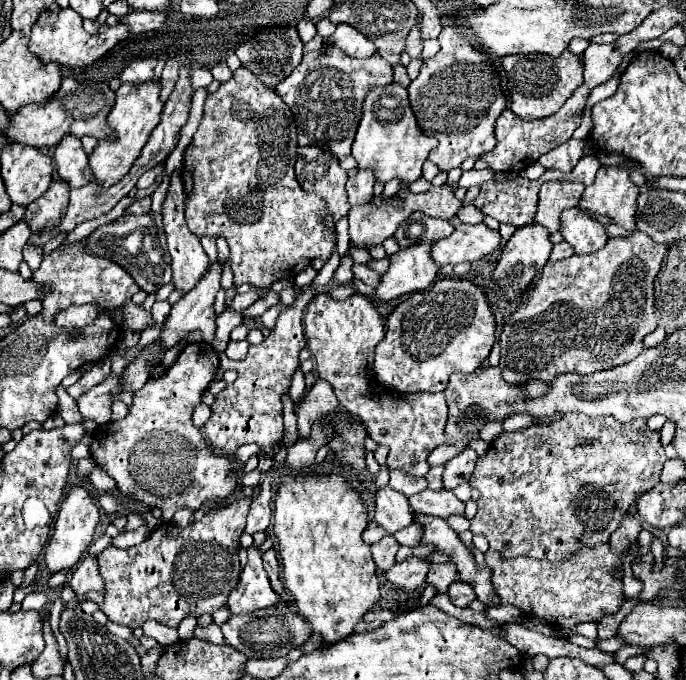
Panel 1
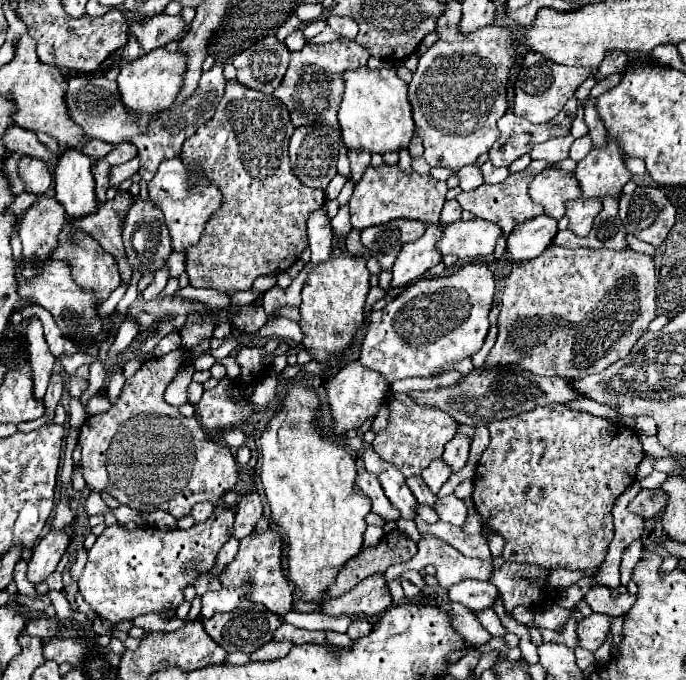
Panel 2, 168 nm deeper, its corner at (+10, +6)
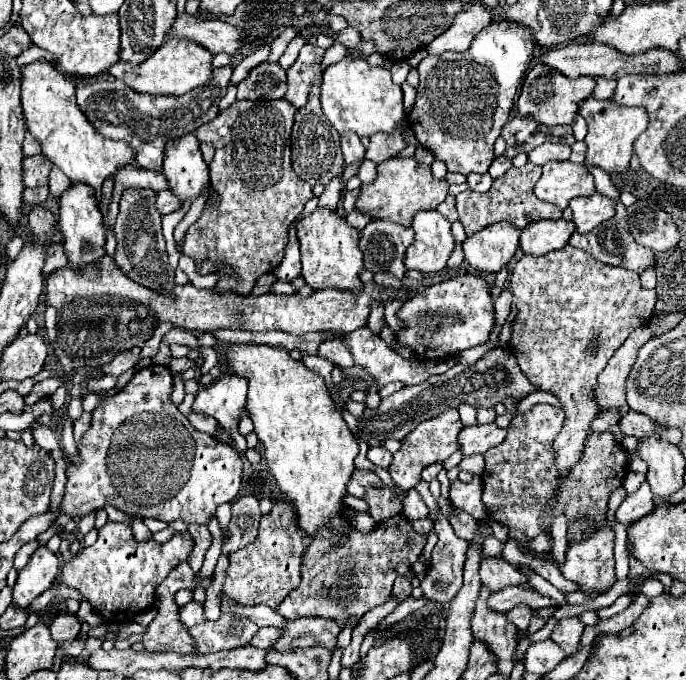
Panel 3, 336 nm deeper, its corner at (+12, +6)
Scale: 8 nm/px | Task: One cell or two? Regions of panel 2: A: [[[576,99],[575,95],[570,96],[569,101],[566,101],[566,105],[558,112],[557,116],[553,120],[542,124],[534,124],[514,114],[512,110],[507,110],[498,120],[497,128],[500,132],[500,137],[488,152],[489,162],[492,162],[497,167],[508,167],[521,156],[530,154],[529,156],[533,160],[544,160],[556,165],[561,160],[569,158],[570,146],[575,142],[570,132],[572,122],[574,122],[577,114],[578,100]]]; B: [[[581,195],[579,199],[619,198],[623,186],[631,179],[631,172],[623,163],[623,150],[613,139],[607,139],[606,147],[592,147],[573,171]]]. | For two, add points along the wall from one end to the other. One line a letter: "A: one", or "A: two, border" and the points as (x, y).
A: two, border (569, 134), (558, 134), (549, 137), (538, 143), (529, 153)
B: one

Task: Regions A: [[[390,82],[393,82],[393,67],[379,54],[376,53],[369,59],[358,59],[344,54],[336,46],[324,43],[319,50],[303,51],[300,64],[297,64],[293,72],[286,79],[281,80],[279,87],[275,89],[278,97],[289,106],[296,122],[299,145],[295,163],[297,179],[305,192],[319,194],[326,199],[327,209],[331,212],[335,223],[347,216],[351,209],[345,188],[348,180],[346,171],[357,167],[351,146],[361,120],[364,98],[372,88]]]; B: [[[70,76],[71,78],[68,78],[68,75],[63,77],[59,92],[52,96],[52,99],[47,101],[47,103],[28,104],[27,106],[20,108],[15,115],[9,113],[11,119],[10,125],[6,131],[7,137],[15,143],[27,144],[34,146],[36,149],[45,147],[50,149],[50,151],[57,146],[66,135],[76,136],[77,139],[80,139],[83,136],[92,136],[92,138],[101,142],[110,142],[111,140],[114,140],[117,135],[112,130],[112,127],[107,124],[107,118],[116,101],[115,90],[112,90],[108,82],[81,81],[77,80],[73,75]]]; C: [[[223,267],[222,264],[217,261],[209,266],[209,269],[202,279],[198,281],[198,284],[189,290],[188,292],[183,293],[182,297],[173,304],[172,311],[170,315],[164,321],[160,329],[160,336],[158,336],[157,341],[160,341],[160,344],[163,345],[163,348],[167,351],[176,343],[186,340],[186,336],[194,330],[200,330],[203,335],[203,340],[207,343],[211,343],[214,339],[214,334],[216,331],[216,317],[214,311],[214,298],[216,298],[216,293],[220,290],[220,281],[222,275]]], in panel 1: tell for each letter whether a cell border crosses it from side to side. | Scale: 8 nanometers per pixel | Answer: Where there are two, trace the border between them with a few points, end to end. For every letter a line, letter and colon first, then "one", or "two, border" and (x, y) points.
A: two, border (299, 147), (316, 145), (328, 148), (337, 157), (339, 165), (345, 171)
B: one
C: one

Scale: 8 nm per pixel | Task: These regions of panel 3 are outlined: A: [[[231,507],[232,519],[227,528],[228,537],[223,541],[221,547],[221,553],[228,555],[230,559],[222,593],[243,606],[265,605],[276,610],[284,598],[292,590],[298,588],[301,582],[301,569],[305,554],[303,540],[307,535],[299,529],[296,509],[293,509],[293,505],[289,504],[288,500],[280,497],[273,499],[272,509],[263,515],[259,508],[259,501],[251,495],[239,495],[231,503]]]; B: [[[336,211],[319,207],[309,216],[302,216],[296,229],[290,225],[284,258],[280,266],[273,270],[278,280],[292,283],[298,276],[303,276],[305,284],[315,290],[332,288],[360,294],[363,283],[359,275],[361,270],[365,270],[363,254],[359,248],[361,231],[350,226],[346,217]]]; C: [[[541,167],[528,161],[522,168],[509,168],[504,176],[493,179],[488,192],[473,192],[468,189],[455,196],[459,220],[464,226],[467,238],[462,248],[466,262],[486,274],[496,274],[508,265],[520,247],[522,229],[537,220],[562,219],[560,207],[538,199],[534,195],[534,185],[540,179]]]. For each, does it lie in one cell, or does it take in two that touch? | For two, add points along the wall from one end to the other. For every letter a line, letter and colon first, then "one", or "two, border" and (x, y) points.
A: two, border (262, 514), (256, 537), (242, 548), (236, 549), (228, 555)
B: two, border (295, 229), (300, 254), (300, 272), (302, 275)
C: two, border (521, 229), (509, 221), (502, 220), (491, 223), (467, 237)

